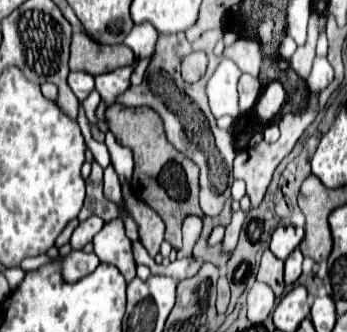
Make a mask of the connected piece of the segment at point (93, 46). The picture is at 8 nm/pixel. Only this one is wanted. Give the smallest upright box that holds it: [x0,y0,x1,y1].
[69,30,135,76]

